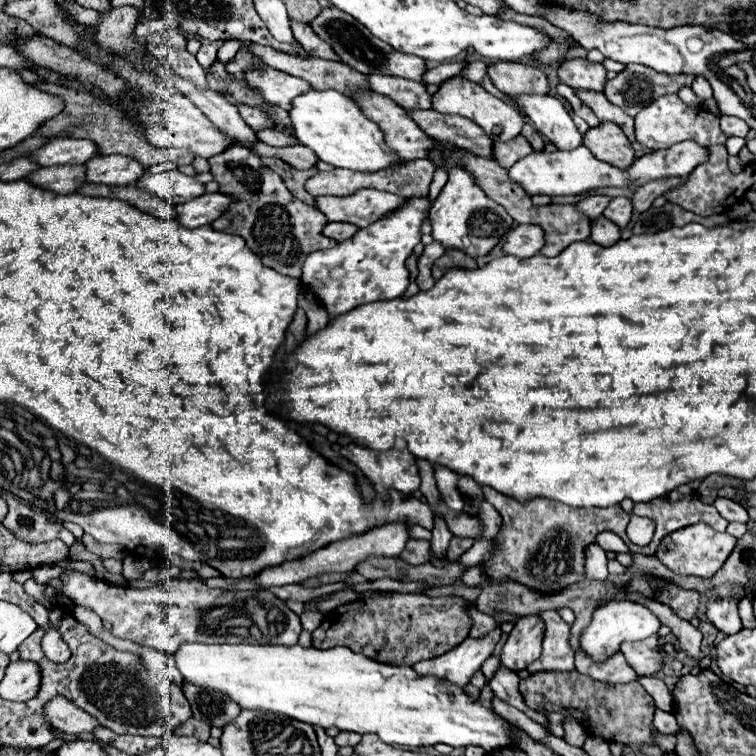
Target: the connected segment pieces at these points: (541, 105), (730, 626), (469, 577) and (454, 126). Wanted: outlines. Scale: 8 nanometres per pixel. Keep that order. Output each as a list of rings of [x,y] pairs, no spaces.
[[[519,94],[509,96],[515,106],[535,124],[535,130],[551,140],[559,150],[573,150],[581,146],[583,136],[579,134],[567,106],[555,96],[541,94]]]
[[[709,598],[705,616],[723,634],[733,634],[741,630],[741,618],[737,614],[739,598]]]
[[[473,566],[473,568],[469,568],[469,570],[463,574],[461,580],[463,580],[467,586],[479,586],[479,584],[485,580],[485,574],[483,574],[481,566]]]
[[[417,110],[409,112],[409,116],[431,138],[463,148],[487,160],[493,158],[493,140],[473,120],[467,120],[465,116],[441,114],[437,110]]]

